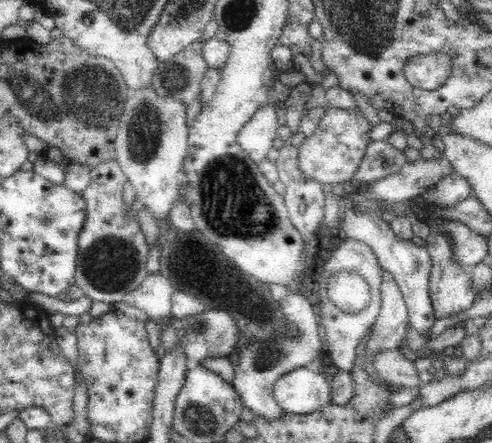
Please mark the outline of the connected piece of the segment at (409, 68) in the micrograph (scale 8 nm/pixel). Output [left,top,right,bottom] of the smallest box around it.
[402,52,452,91]

